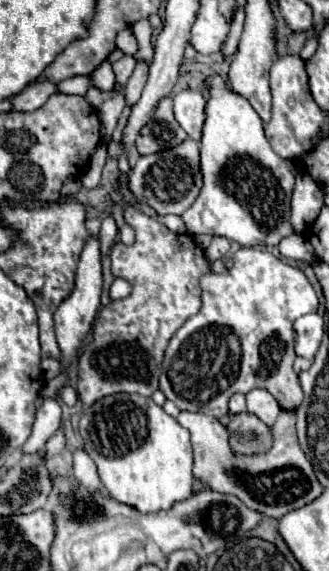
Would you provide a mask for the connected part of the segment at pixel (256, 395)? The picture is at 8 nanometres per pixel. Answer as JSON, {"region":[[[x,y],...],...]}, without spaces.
{"region":[[[252,390],[246,394],[246,402],[248,402],[248,412],[258,416],[264,424],[274,424],[274,420],[278,418],[280,406],[274,400],[274,396],[266,390]]]}

